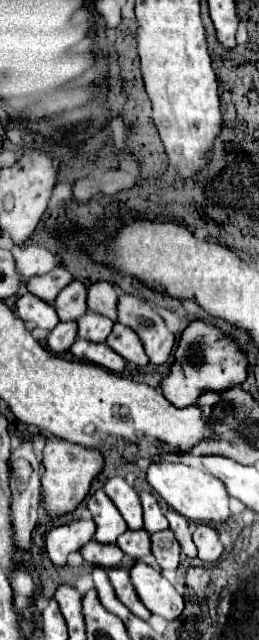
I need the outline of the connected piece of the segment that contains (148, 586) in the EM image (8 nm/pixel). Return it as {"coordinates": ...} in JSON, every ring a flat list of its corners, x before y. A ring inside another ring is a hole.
{"coordinates":[[140,560,132,566,130,578,140,600,152,614,158,614,166,620,176,620,182,614,184,598,158,570]]}

